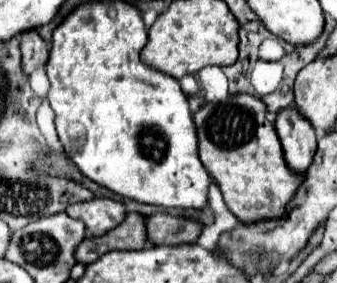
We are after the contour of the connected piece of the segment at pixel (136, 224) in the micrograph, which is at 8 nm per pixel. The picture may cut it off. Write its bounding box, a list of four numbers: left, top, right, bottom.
[76,213,146,263]

